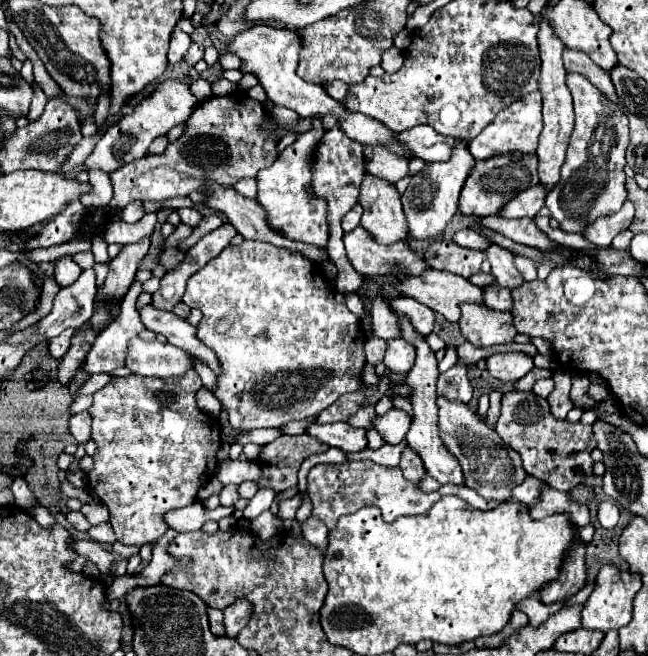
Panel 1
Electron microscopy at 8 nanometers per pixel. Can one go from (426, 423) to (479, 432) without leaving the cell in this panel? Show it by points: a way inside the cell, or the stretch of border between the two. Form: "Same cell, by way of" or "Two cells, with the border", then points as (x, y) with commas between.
Two cells, with the border (437, 393), (437, 425), (439, 435), (443, 439), (445, 447), (454, 455), (454, 458), (457, 458), (457, 463), (460, 463), (465, 485)

